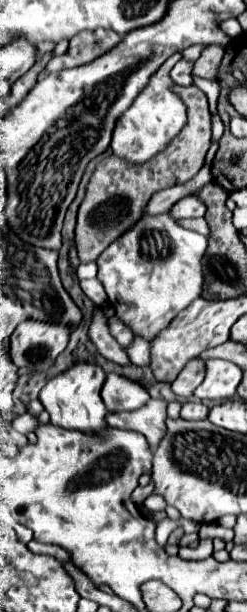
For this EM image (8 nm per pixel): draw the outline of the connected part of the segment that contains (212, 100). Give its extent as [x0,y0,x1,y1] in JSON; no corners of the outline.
[192,76,220,113]

